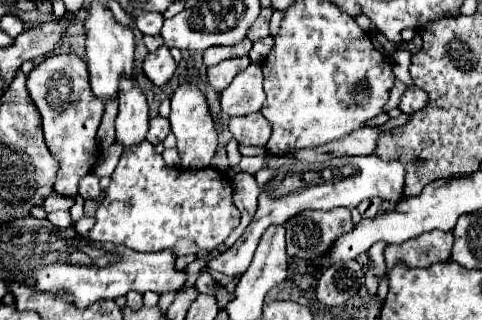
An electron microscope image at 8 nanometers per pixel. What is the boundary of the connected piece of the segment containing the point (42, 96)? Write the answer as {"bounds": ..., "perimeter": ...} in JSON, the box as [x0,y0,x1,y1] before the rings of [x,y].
{"bounds":[27,54,105,196],"perimeter":[[[53,54],[41,60],[27,76],[27,92],[41,114],[45,144],[61,164],[55,192],[75,196],[79,180],[95,168],[95,162],[102,153],[97,143],[97,128],[105,102],[93,96],[89,88],[87,64],[77,54]]]}

